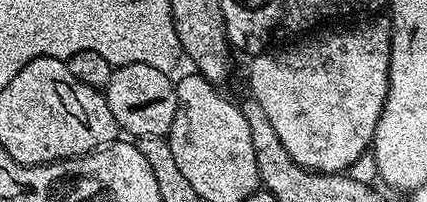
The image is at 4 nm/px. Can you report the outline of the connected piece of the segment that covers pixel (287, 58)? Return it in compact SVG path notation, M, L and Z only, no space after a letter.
M380 17L369 18L372 19L369 23L356 23L353 27L346 28L345 31L332 31L329 35L313 34L311 37L301 38L304 39L301 43L296 43L293 47L284 47L281 51L268 49L263 53L256 53L251 56L252 64L248 67L248 83L252 86L252 91L250 91L251 98L256 99L258 105L262 105L262 109L266 109L266 117L270 121L274 133L278 133L282 145L287 149L290 157L299 167L307 167L310 171L344 173L351 168L348 167L351 163L358 162L363 155L366 155L369 148L371 148L374 129L378 125L378 117L382 115L386 93L388 92L388 66L390 65L390 49L392 48L391 18L376 18Z

